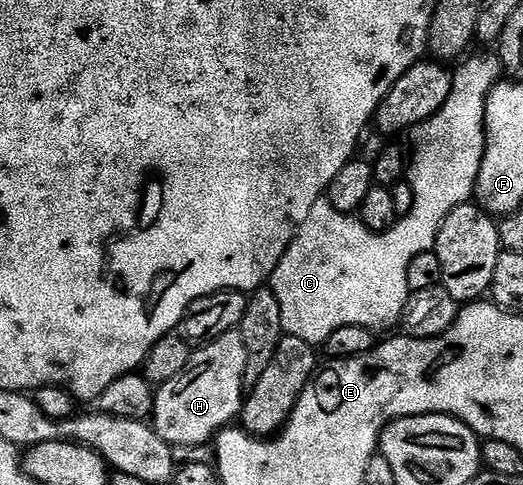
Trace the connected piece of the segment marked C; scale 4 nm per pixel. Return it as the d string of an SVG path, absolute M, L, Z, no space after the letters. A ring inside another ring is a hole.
M475 53L465 57L463 61L455 67L457 70L454 70L452 74L453 88L450 92L449 99L443 104L441 110L411 131L410 181L414 188L414 208L410 208L408 215L399 219L396 226L387 230L385 234L375 234L374 231L367 230L366 227L360 223L359 217L338 212L326 200L322 200L318 204L314 204L314 208L310 208L310 216L306 216L306 220L301 224L299 230L297 230L294 240L290 244L290 248L282 256L278 268L274 268L270 279L270 288L278 296L278 304L284 307L284 328L285 331L290 332L291 337L297 338L298 340L306 340L311 346L319 347L331 334L338 332L338 328L365 326L365 328L370 331L380 332L383 326L392 326L395 322L397 325L397 323L403 319L404 309L408 303L408 295L410 293L408 285L406 284L406 268L410 268L410 260L414 260L414 256L418 256L421 250L435 250L436 233L442 228L446 216L450 216L450 212L454 212L454 208L465 205L465 203L473 197L476 188L478 172L482 164L482 156L484 155L484 113L486 112L486 104L488 103L488 94L495 88L496 83L501 81L502 67L500 65L500 59L495 53L474 54Z

